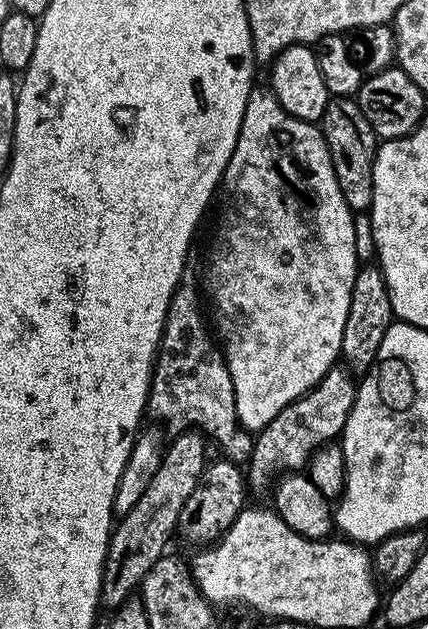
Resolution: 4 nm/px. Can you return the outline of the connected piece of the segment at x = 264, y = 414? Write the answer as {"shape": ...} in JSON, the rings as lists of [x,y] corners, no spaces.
{"shape":[[[254,86],[253,92],[247,97],[247,109],[243,113],[239,141],[235,141],[235,153],[231,153],[231,161],[227,165],[223,180],[223,192],[225,191],[225,199],[229,204],[221,211],[221,224],[217,227],[217,236],[214,237],[213,248],[209,251],[209,264],[205,267],[205,287],[209,290],[209,299],[213,302],[214,313],[217,314],[215,331],[223,348],[225,364],[231,373],[237,419],[250,433],[260,433],[288,403],[294,403],[306,395],[338,362],[343,345],[343,325],[347,325],[347,309],[351,309],[351,289],[359,266],[357,227],[353,224],[355,212],[347,205],[343,193],[340,192],[335,179],[335,169],[332,168],[331,155],[328,153],[320,126],[287,113],[287,109],[279,105],[272,90],[262,87]]]}

